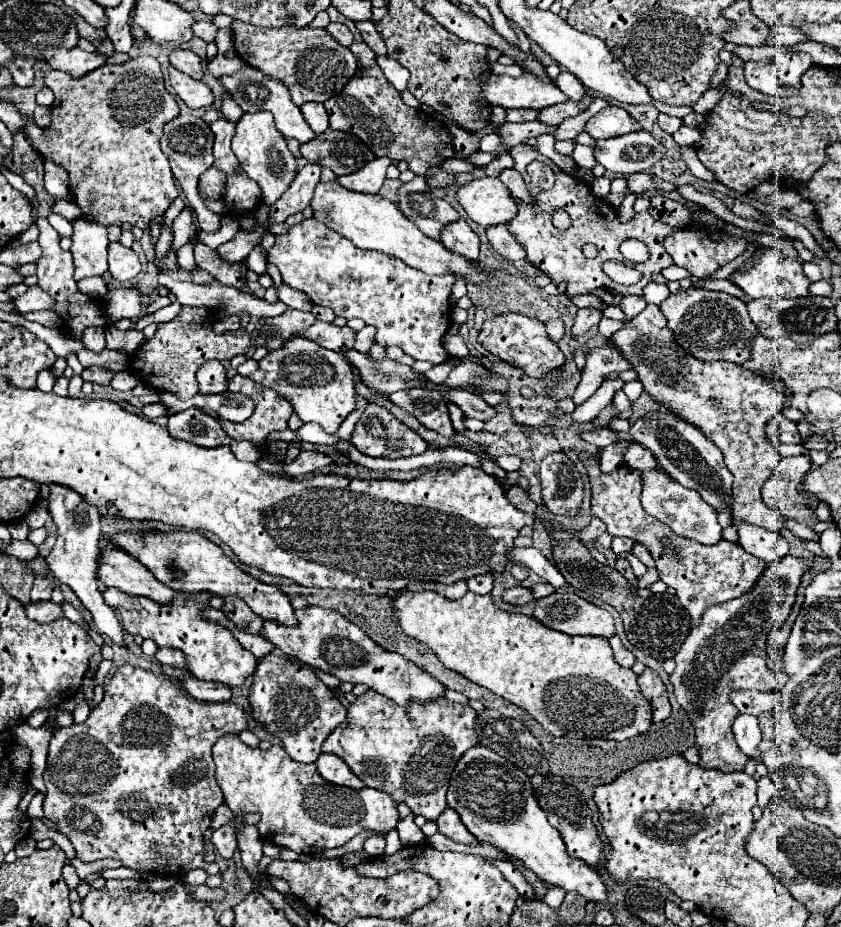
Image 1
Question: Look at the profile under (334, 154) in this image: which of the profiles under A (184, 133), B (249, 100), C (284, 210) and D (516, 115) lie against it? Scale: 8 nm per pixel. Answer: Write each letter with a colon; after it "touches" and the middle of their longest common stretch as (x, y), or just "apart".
A: apart
B: touches (310, 141)
C: touches (314, 162)
D: apart

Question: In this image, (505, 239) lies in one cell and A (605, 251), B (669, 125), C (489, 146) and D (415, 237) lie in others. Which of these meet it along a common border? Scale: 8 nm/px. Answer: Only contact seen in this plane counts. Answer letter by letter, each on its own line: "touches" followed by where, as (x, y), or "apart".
A: touches (516, 239)
B: apart
C: apart
D: apart

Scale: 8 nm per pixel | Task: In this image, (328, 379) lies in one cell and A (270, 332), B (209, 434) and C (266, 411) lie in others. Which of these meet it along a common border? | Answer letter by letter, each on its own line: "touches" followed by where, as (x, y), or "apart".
A: touches (284, 345)
B: apart
C: touches (268, 388)

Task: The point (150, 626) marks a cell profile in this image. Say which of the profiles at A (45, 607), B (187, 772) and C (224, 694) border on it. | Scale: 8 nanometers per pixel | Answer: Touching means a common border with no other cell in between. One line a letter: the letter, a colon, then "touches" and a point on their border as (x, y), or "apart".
A: apart
B: apart
C: touches (212, 680)

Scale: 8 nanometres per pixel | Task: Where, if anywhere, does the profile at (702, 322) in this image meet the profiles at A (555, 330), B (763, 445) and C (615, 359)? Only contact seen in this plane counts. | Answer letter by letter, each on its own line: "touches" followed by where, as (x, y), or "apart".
A: apart
B: touches (685, 350)
C: apart

